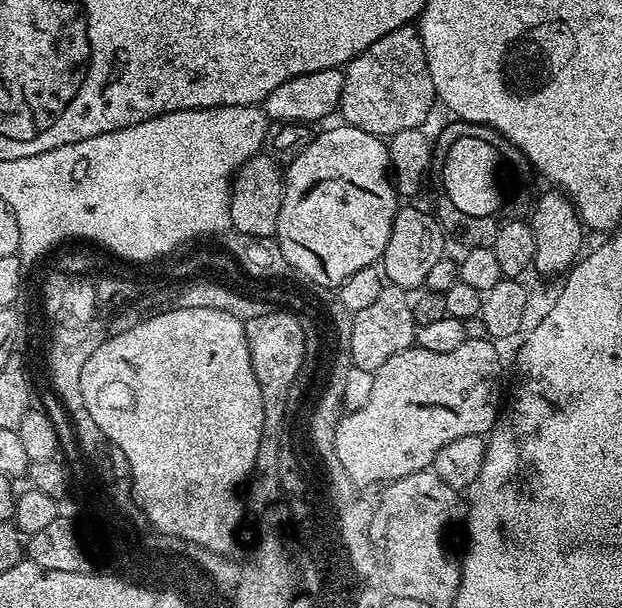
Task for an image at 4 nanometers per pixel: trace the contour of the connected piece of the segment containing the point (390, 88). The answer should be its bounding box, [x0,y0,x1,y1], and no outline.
[338,24,438,136]

